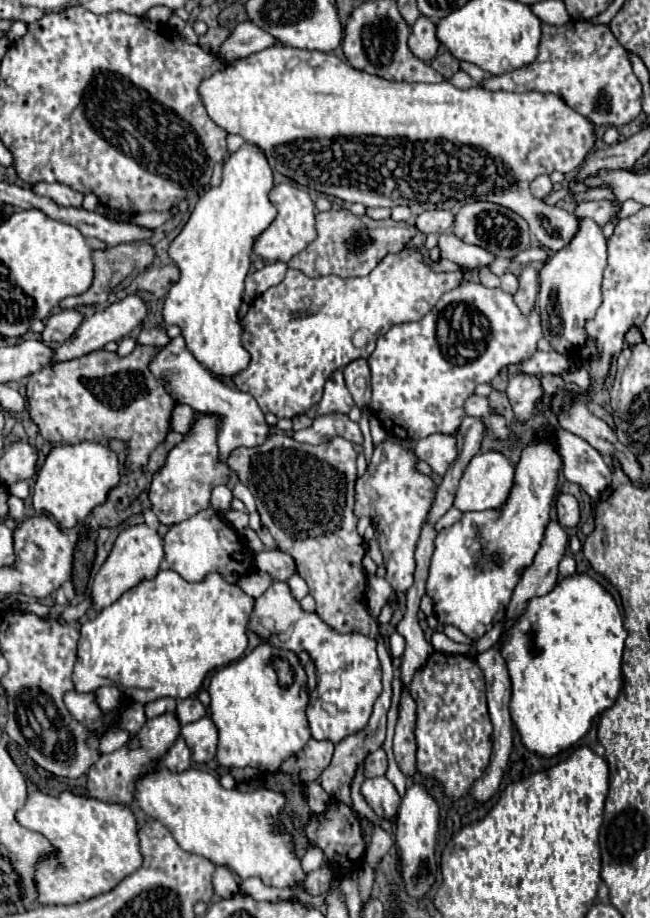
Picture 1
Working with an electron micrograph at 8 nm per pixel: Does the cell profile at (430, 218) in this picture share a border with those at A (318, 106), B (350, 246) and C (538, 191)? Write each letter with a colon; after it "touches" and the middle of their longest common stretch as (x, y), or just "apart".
A: touches (435, 209)
B: touches (416, 227)
C: apart

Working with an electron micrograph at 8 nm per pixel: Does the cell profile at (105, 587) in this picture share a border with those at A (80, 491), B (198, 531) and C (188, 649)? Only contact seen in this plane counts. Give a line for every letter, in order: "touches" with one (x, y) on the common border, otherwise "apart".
A: apart
B: touches (164, 549)
C: touches (124, 592)

